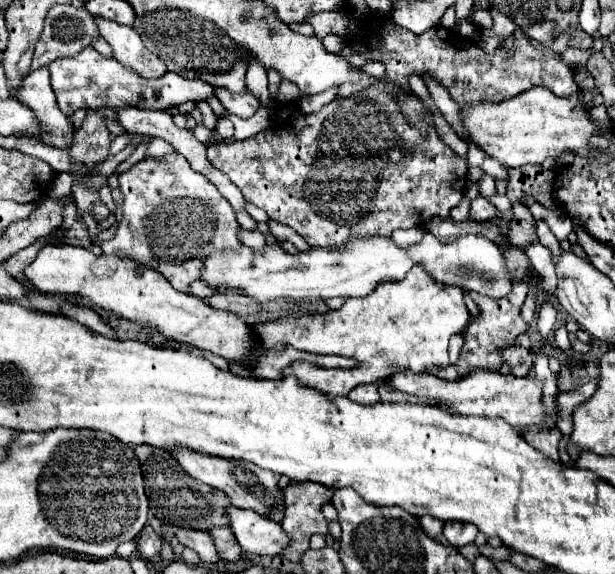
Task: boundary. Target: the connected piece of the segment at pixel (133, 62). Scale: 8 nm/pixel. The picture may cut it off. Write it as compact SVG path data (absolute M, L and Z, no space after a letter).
M95 16L95 24L99 28L99 34L113 48L115 60L131 66L143 78L161 78L167 72L163 60L143 46L141 36L131 26L123 26L99 16Z

